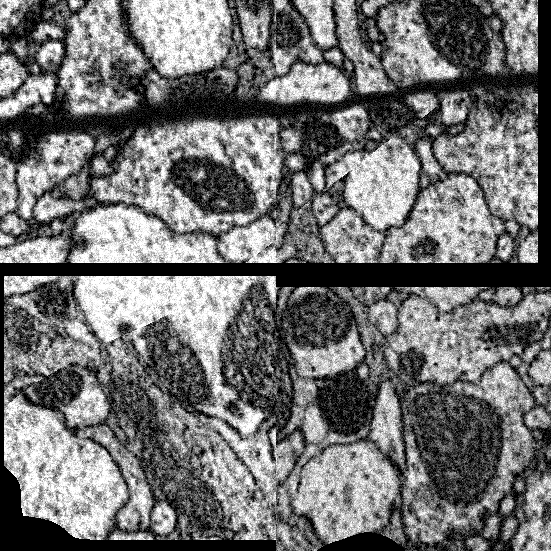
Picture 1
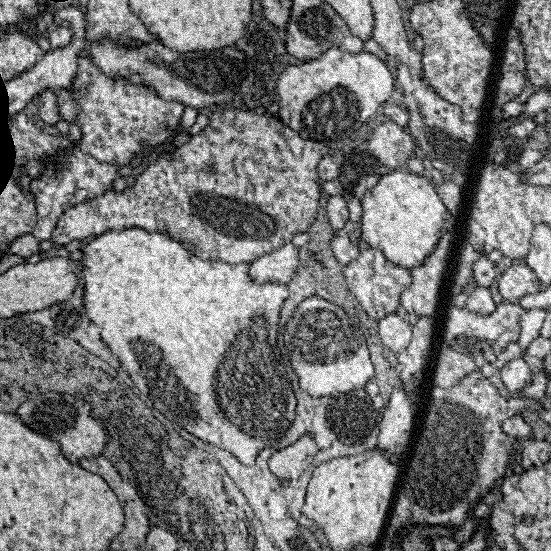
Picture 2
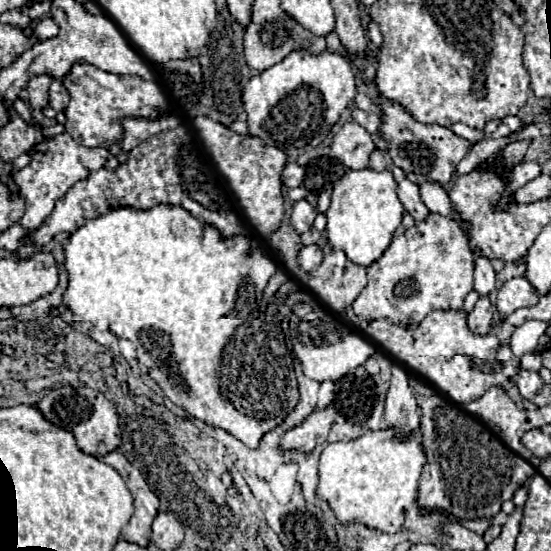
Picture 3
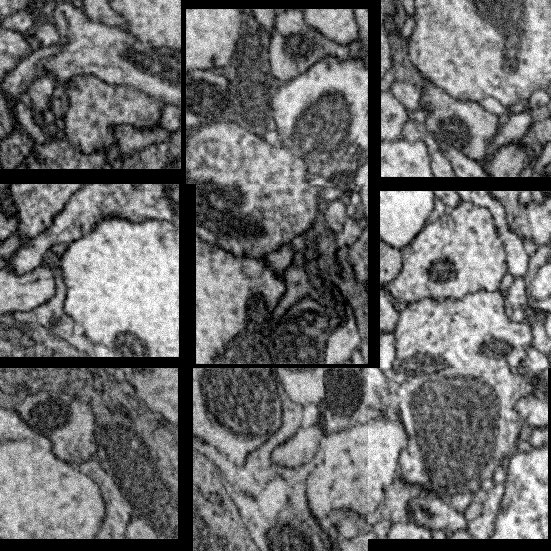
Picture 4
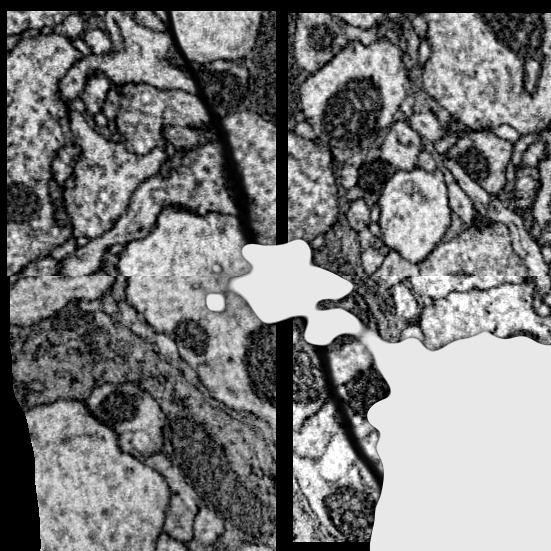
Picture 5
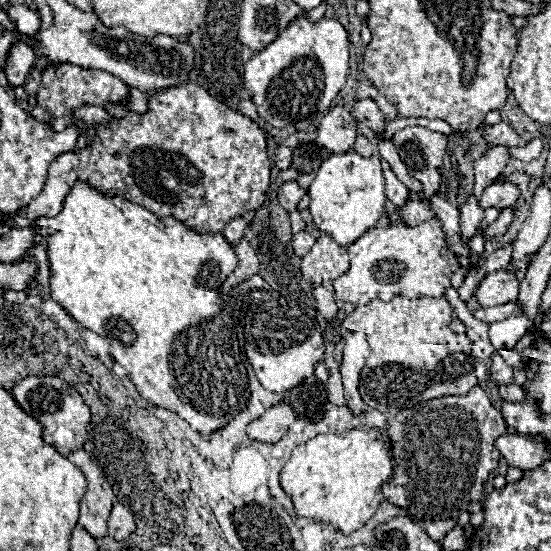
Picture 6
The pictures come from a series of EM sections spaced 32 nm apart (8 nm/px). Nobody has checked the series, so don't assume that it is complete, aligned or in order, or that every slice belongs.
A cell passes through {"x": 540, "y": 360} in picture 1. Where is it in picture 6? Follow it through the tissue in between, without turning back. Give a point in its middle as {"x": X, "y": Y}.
{"x": 500, "y": 373}

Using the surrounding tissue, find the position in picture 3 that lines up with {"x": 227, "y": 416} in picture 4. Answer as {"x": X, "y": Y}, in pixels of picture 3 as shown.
{"x": 239, "y": 396}

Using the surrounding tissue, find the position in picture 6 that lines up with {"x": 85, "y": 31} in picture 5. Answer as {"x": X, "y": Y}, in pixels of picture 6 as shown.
{"x": 11, "y": 6}

